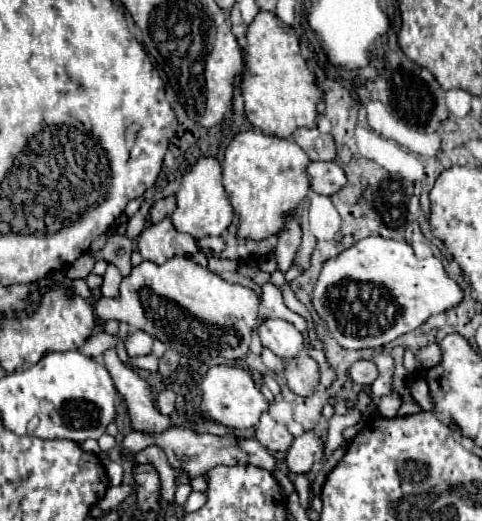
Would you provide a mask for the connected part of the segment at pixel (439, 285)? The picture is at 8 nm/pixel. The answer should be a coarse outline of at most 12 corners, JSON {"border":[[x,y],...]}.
{"border":[[369,236],[323,264],[313,306],[349,350],[463,302],[439,258]]}

